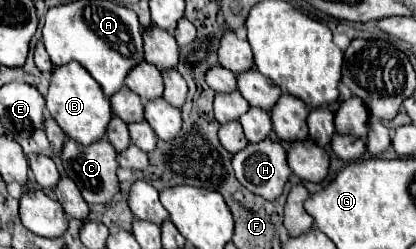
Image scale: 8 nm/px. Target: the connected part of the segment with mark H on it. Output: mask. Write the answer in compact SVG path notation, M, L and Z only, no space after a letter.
M264 139L250 143L244 151L232 157L236 179L254 195L266 201L276 201L290 179L286 151L278 141Z

